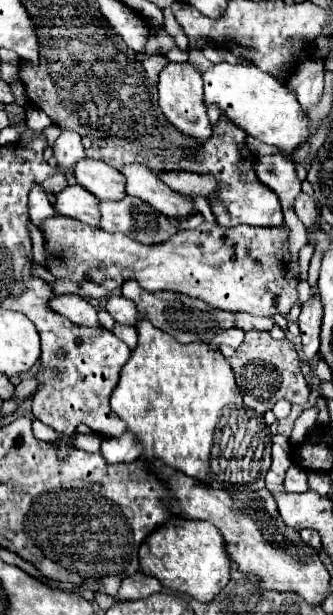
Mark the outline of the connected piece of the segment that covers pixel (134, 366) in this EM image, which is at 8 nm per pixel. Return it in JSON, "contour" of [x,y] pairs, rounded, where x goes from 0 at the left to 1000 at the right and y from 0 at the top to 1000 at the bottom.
{"contour":[[[432,517],[414,524],[408,537],[414,563],[396,572],[390,589],[378,589],[372,602],[360,605],[360,621],[330,647],[330,663],[354,680],[378,686],[378,699],[426,719],[438,751],[456,754],[468,748],[492,758],[511,758],[559,774],[601,780],[631,793],[661,793],[685,800],[787,797],[799,790],[793,771],[811,764],[811,696],[799,693],[793,676],[733,660],[703,618],[703,605],[667,572],[637,569],[613,556],[541,563],[511,543],[468,537]]]}

